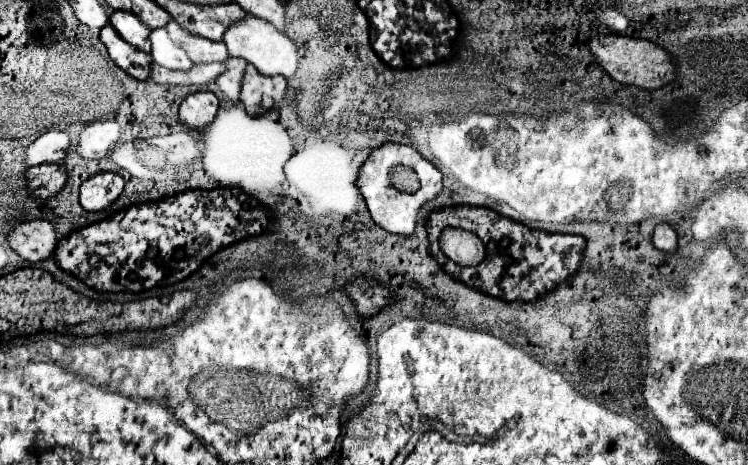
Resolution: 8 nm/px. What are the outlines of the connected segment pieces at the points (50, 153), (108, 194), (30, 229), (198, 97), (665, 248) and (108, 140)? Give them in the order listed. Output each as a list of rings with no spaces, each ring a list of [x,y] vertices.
[[[49,130],[43,136],[39,136],[25,154],[27,166],[39,166],[39,164],[53,164],[61,162],[71,146],[71,136],[61,130]]]
[[[113,172],[97,174],[83,182],[81,196],[79,196],[81,206],[87,212],[105,210],[119,198],[119,194],[123,192],[123,186],[125,186],[125,180]]]
[[[33,220],[17,224],[9,232],[9,244],[11,248],[29,262],[47,260],[55,254],[59,236],[51,222],[45,220]]]
[[[195,92],[181,102],[179,120],[181,124],[193,130],[203,130],[213,122],[217,110],[219,110],[219,100],[213,92]]]
[[[659,224],[653,234],[653,246],[661,252],[673,254],[677,250],[677,234],[667,224]]]
[[[87,124],[81,132],[77,152],[91,160],[103,160],[103,156],[107,156],[107,152],[119,144],[119,136],[123,136],[123,128],[119,128],[119,124]]]

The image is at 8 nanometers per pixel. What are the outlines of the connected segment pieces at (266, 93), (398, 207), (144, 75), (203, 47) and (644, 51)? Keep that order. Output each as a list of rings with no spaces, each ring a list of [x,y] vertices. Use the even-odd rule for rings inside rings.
[[[251,64],[247,66],[241,102],[247,108],[247,114],[261,116],[283,104],[287,92],[287,80],[283,76],[263,76]]]
[[[383,144],[377,150],[371,152],[371,156],[367,158],[367,162],[361,168],[361,178],[357,180],[357,184],[361,186],[361,194],[367,202],[367,208],[371,212],[371,218],[375,220],[375,224],[379,224],[381,228],[385,228],[391,234],[401,234],[401,236],[413,236],[415,234],[415,224],[417,224],[417,214],[419,208],[437,198],[437,194],[443,188],[443,174],[431,164],[427,162],[415,148],[411,146],[403,146],[403,144]],[[393,166],[407,166],[411,170],[415,170],[421,188],[415,194],[401,194],[393,184],[391,184],[391,168]]]
[[[107,24],[101,30],[101,42],[107,46],[107,52],[111,56],[111,60],[129,76],[133,76],[135,80],[149,80],[151,76],[151,64],[153,58],[147,52],[139,52],[135,46],[127,44],[117,32],[115,28],[111,28],[111,24]]]
[[[171,20],[165,30],[169,32],[169,38],[181,46],[187,56],[195,62],[195,64],[207,64],[207,62],[227,62],[229,52],[225,48],[223,42],[211,42],[207,38],[201,36],[193,36],[187,34],[175,20]]]
[[[607,34],[607,36],[593,36],[587,42],[589,52],[595,56],[597,64],[617,82],[621,84],[635,84],[643,88],[659,88],[659,84],[667,84],[673,76],[671,60],[663,48],[657,44],[651,44],[649,40],[635,40],[627,36]]]

